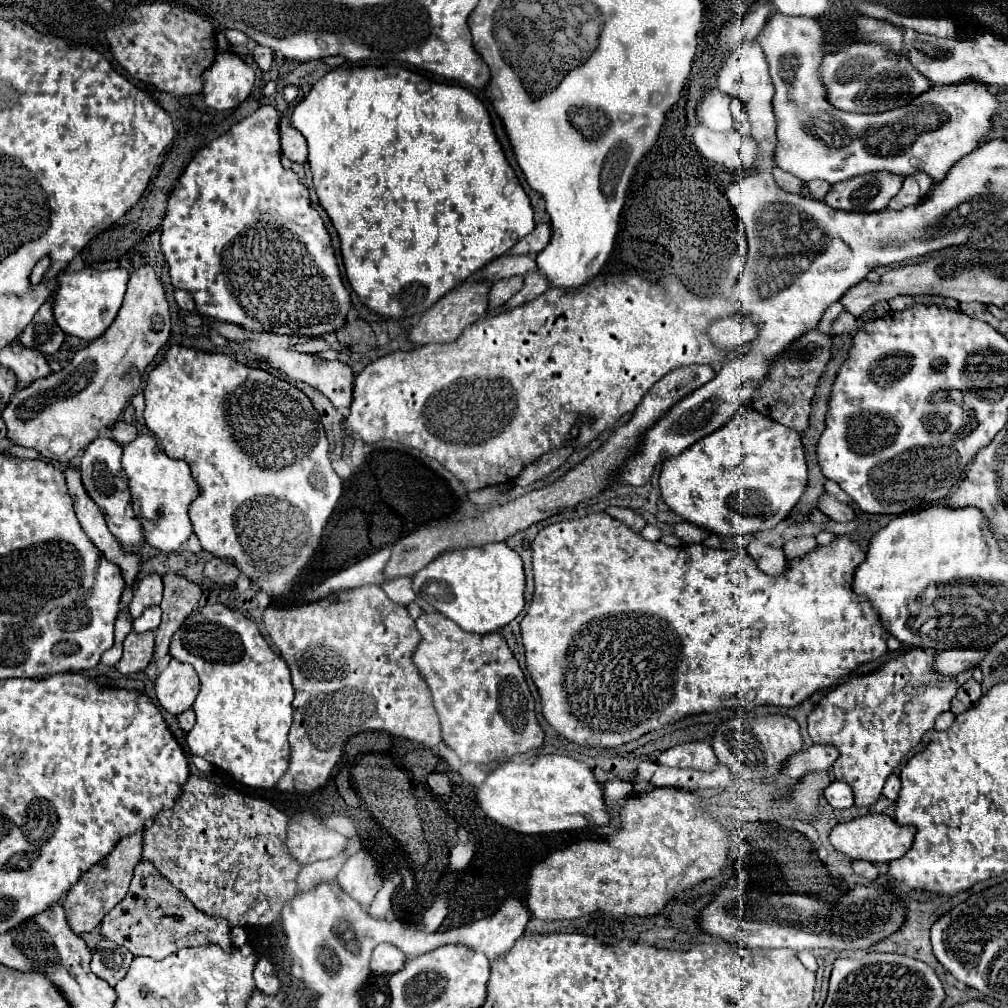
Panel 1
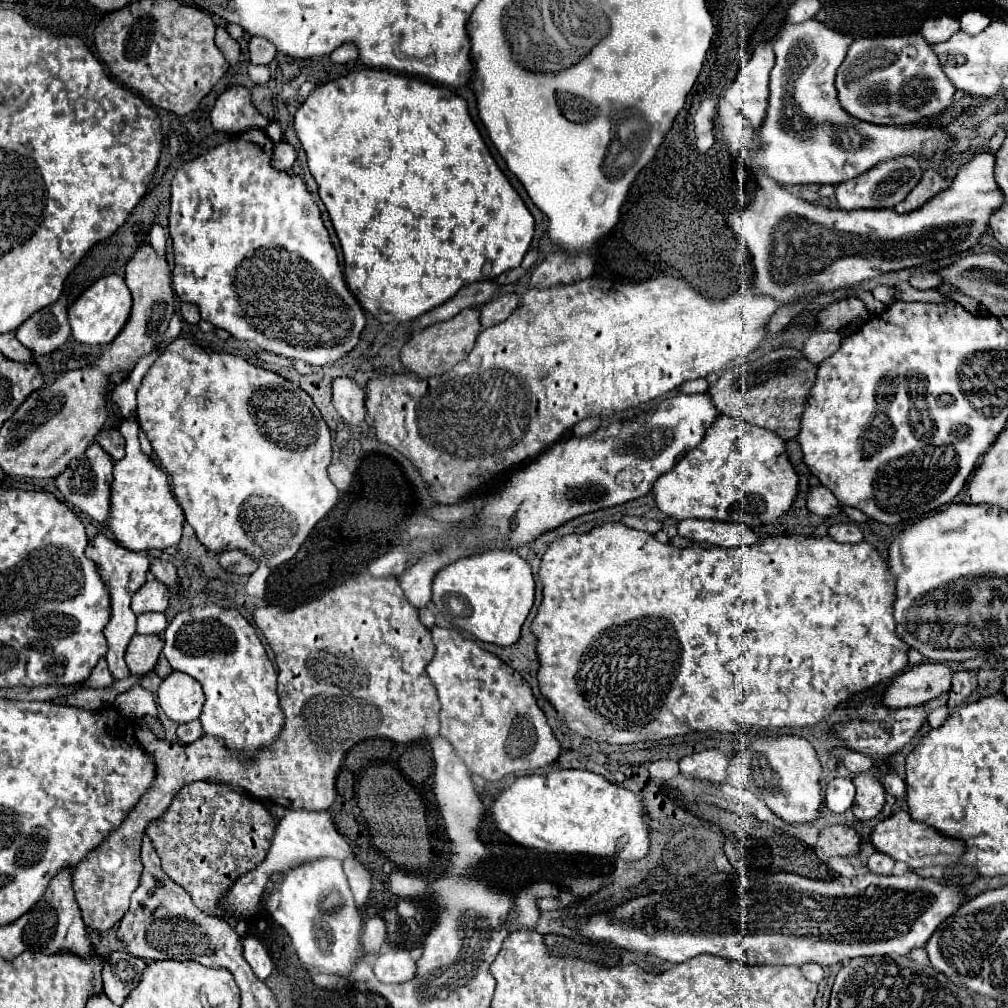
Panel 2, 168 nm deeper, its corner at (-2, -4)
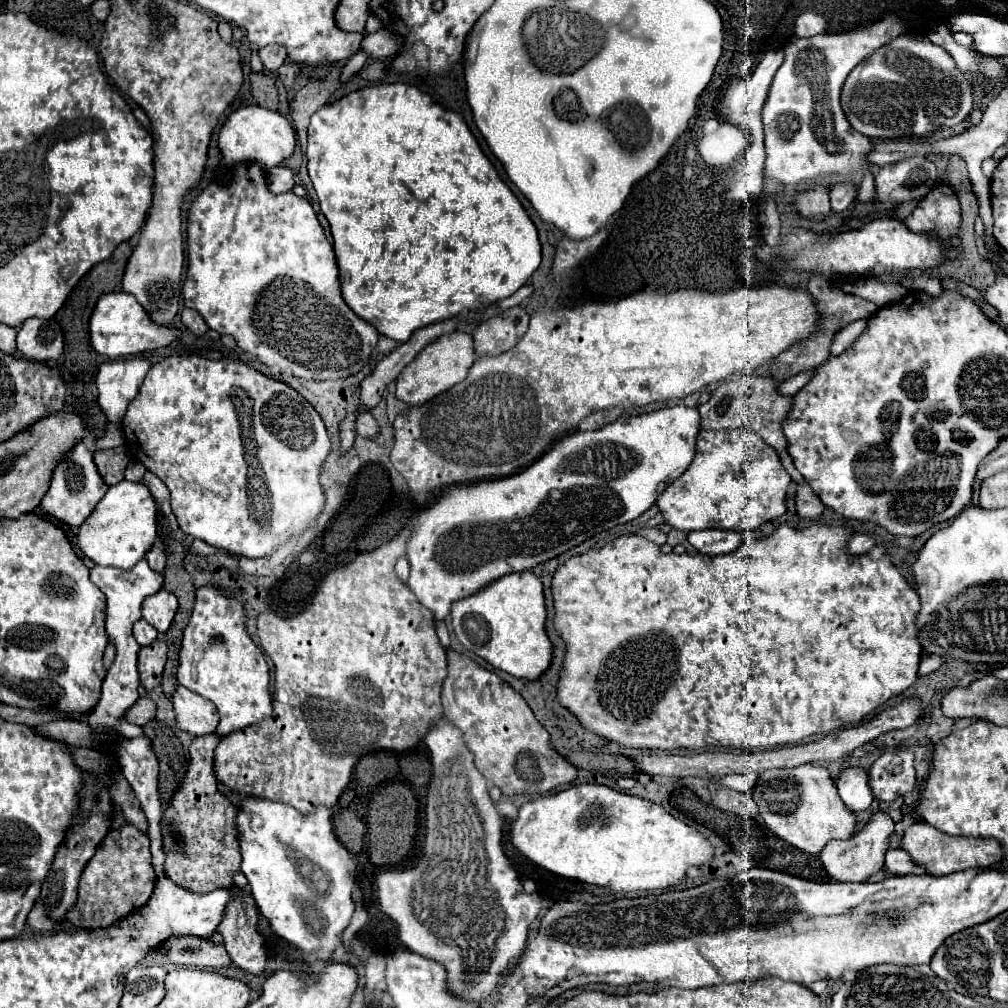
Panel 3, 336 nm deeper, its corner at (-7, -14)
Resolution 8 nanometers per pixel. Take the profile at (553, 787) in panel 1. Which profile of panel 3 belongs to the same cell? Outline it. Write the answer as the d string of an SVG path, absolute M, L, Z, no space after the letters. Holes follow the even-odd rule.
M599 783L573 785L565 791L527 801L519 809L517 819L511 823L511 843L533 863L551 873L599 887L609 887L613 891L667 889L681 883L687 867L701 865L713 855L713 847L703 835L669 815L661 805L619 793Z

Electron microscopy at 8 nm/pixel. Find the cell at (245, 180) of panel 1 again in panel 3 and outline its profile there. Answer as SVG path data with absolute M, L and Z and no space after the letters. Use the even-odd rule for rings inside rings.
M243 161L243 163L229 167L221 181L209 181L207 187L191 201L191 207L187 213L187 275L185 275L185 283L183 283L183 299L185 299L185 307L201 313L201 317L205 319L209 329L217 331L219 335L231 335L245 353L255 355L259 361L263 361L269 367L277 365L277 367L281 367L281 371L291 371L295 377L301 377L307 381L313 381L313 379L317 379L317 381L345 379L349 375L359 373L363 363L369 359L373 347L377 345L377 337L379 337L375 327L371 323L363 321L345 303L343 293L341 293L339 267L337 267L335 251L333 251L331 243L327 241L325 231L323 231L311 203L305 197L297 197L291 191L281 193L281 195L273 195L267 189L263 167L255 161Z

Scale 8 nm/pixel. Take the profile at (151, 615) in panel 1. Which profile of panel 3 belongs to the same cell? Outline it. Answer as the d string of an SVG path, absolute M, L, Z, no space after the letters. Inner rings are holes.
M139 619L137 623L135 623L135 627L133 627L133 637L137 639L137 643L143 647L143 645L149 645L149 643L153 643L155 639L157 639L157 629L155 627L151 627L151 625L147 625L143 619Z

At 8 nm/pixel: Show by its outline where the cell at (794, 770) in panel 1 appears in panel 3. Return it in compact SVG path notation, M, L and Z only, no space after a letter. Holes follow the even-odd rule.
M901 749L899 753L885 753L869 769L869 787L877 801L895 801L915 789L913 751Z

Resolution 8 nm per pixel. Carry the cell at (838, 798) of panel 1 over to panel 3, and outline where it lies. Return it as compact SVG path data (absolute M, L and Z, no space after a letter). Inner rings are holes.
M845 769L837 779L837 789L851 813L865 811L873 803L873 795L867 785L867 773L863 769Z

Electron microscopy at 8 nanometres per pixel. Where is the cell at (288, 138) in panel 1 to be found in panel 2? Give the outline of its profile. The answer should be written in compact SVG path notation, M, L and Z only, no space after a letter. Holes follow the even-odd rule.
M280 141L274 145L274 155L272 155L272 165L278 171L288 171L296 161L296 153L294 147L286 141Z

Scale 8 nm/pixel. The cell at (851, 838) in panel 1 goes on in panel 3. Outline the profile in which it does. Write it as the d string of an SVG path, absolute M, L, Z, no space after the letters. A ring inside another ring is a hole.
M915 823L905 829L901 837L901 849L909 853L917 867L923 867L927 875L949 875L955 871L965 871L971 867L991 867L1003 859L1003 849L995 839L973 839L973 837L951 837L937 831L927 823Z

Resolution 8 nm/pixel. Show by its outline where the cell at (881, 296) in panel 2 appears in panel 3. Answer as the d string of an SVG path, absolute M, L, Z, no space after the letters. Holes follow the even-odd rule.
M859 319L859 321L849 323L845 329L841 329L841 333L837 333L833 339L831 355L841 355L843 351L847 351L857 341L857 337L867 329L867 323L869 319Z

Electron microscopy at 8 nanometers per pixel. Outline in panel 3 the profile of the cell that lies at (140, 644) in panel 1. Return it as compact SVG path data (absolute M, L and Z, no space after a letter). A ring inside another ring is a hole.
M155 641L151 645L145 645L139 649L139 675L141 675L141 685L151 691L161 683L163 677L163 667L167 661L167 645L163 641Z

